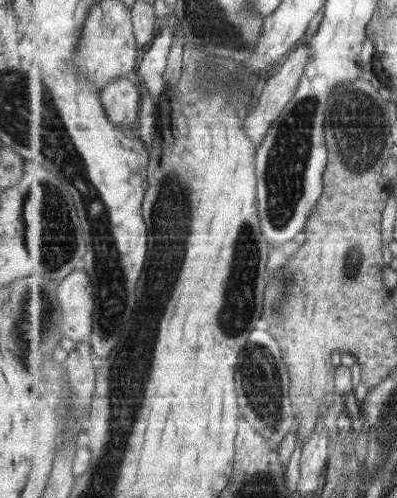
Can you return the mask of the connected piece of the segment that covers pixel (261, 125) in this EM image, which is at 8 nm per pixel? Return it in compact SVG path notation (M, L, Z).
M303 43L301 48L289 56L280 71L267 79L267 86L259 97L258 105L252 107L253 112L248 115L248 119L246 120L248 134L252 136L252 141L258 142L258 149L264 144L264 140L268 138L268 134L272 131L275 121L284 115L286 108L288 108L290 102L296 97L300 85L302 85L302 77L304 77L306 67L308 67L310 61L311 50L307 43Z

